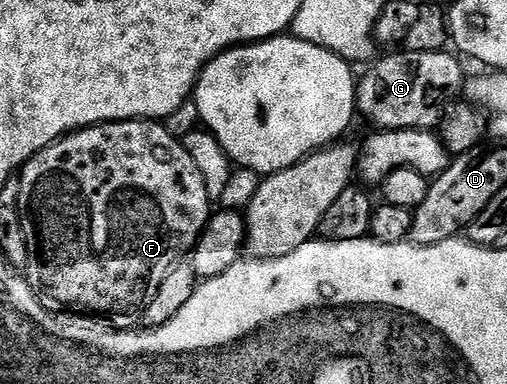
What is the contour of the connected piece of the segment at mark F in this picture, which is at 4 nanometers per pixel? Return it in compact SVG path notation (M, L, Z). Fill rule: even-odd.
M156 119L139 121L108 121L105 125L92 125L59 137L52 145L38 151L18 173L20 179L20 214L22 231L26 231L26 251L30 251L26 280L36 291L42 307L52 313L71 313L99 319L114 329L134 329L141 324L144 309L158 295L162 279L170 275L172 268L196 246L208 220L214 213L214 202L208 197L206 182L198 165L186 151L181 138L170 135L167 124Z

